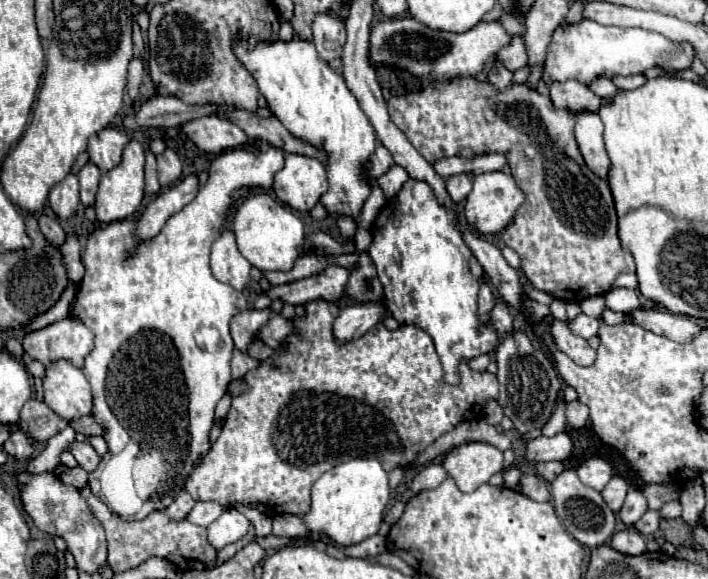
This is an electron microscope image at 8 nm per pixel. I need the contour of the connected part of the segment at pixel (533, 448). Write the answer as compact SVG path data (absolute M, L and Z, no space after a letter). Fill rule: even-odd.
M558 433L554 437L536 437L530 443L526 443L524 449L524 461L538 465L546 461L564 461L572 451L572 441L566 433Z

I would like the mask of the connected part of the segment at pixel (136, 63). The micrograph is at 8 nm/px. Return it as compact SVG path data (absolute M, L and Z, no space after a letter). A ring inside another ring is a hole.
M132 59L132 63L130 63L130 67L128 67L128 85L126 85L126 91L128 91L128 97L130 97L130 101L132 101L132 105L136 107L136 105L140 105L140 85L142 85L142 79L144 79L144 65L142 65L142 61L140 59Z

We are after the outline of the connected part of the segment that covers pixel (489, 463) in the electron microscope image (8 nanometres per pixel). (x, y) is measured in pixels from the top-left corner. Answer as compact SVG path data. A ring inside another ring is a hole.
M470 441L470 443L464 443L460 447L454 447L442 461L444 469L448 471L448 475L456 481L456 485L464 491L464 493L470 493L474 491L476 487L480 487L482 483L488 483L488 479L496 473L496 471L502 471L504 467L504 455L498 447L490 445L490 443L484 443L484 441Z

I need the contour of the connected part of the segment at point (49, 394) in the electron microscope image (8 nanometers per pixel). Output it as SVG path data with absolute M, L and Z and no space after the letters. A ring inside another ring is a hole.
M58 359L46 367L44 375L44 401L48 407L66 421L88 415L92 409L90 383L82 369L66 359Z

